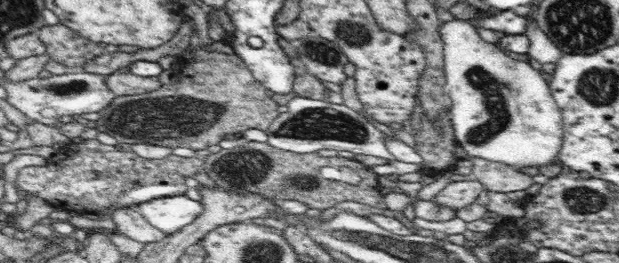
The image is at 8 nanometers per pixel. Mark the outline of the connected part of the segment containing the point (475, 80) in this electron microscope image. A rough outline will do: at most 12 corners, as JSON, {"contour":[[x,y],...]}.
{"contour":[[463,21],[442,23],[466,158],[536,172],[563,119],[547,81]]}

